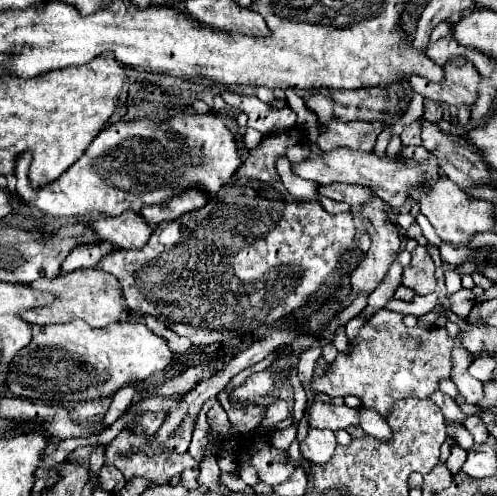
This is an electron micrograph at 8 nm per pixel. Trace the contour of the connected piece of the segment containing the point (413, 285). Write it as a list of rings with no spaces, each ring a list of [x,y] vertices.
[[[417,245],[417,249],[411,253],[411,263],[403,269],[401,285],[413,289],[415,295],[421,295],[421,293],[431,293],[431,279],[437,281],[435,263],[433,263],[427,247]]]

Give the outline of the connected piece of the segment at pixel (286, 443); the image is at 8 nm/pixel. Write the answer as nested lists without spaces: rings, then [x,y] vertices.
[[[293,425],[286,429],[275,430],[271,435],[271,442],[276,448],[287,451],[292,442],[296,440],[297,432],[297,427]]]

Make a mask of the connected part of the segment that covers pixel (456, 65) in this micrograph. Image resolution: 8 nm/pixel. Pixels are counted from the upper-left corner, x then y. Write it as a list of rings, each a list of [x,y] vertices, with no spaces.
[[[453,57],[443,65],[443,71],[445,77],[441,83],[433,83],[423,77],[411,77],[409,85],[415,93],[421,93],[423,97],[433,101],[443,101],[455,107],[463,103],[475,105],[481,75],[473,67],[473,63],[463,57]]]

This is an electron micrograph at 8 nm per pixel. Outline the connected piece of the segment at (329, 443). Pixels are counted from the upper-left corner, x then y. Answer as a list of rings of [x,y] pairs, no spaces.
[[[309,429],[305,441],[301,443],[301,455],[313,463],[323,465],[331,459],[335,451],[337,439],[335,433],[329,429]]]

